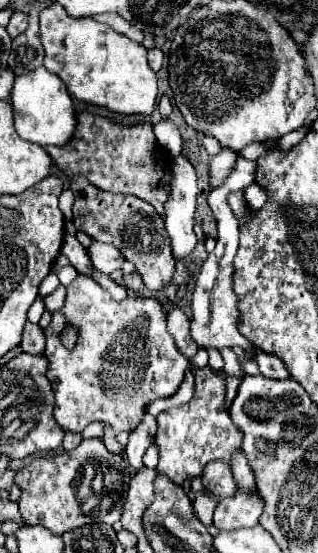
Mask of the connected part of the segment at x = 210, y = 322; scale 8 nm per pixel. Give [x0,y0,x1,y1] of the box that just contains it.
[191,158,255,350]

